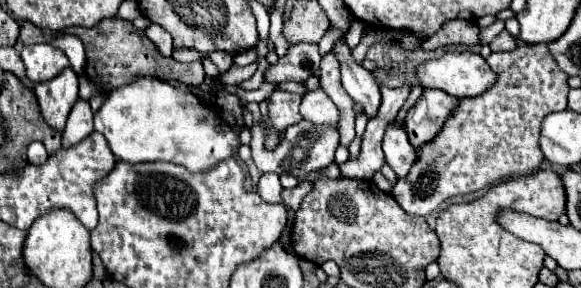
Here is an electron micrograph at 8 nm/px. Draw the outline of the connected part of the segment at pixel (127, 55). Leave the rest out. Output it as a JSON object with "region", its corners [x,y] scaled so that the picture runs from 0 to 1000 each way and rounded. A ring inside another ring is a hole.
{"region":[[[186,59],[179,73],[172,73],[165,94],[145,101],[145,94],[117,94],[96,122],[131,122],[141,135],[145,163],[148,163],[148,260],[169,288],[179,295],[186,309],[200,309],[210,302],[217,288],[227,288],[234,260],[248,260],[248,267],[272,267],[272,274],[303,274],[313,288],[324,288],[330,302],[341,302],[355,253],[344,212],[330,212],[330,219],[310,219],[299,212],[296,198],[282,198],[272,163],[255,135],[255,122],[248,108],[231,101],[231,87],[217,66],[207,59]]]}

